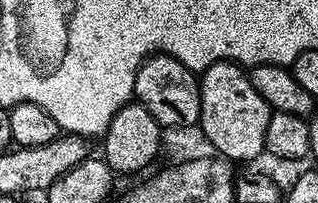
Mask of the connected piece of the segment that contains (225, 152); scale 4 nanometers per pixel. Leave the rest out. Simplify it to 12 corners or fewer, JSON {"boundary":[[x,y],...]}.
{"boundary":[[239,64],[201,72],[202,135],[227,161],[266,149],[271,110]]}

